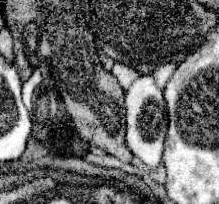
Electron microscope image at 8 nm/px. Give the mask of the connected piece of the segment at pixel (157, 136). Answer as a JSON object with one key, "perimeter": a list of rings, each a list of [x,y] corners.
{"perimeter":[[[151,75],[139,77],[125,93],[125,109],[127,109],[127,137],[125,143],[129,151],[141,159],[149,169],[157,169],[161,165],[163,147],[167,139],[167,105],[163,99],[163,91],[155,85]]]}

